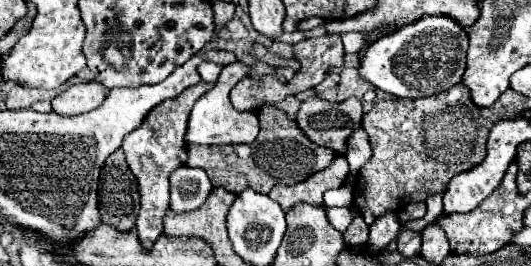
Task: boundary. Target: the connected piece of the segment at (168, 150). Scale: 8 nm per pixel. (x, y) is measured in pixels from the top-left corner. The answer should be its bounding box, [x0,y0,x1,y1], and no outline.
[122,83,214,249]

